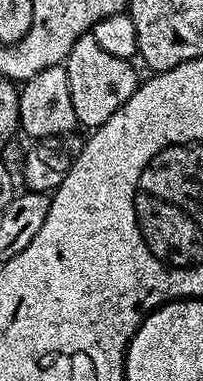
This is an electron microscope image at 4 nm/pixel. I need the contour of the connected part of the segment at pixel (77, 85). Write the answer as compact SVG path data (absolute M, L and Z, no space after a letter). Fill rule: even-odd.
M89 34L77 38L73 50L69 50L65 61L69 78L69 95L73 98L73 114L77 114L79 124L87 130L100 128L133 94L138 90L140 82L136 65L125 58L113 58L113 54L101 50L97 42Z

